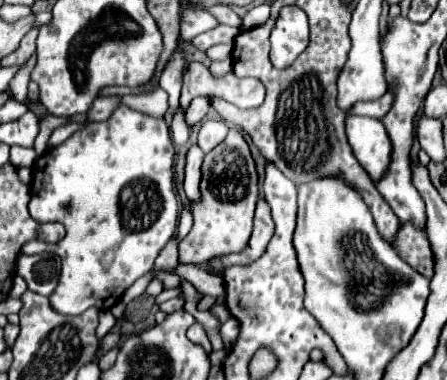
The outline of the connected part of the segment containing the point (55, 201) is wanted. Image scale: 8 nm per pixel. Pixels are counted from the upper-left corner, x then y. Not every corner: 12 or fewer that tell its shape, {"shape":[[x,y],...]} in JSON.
{"shape":[[121,104],[33,164],[51,308],[109,310],[175,236],[173,142]]}

